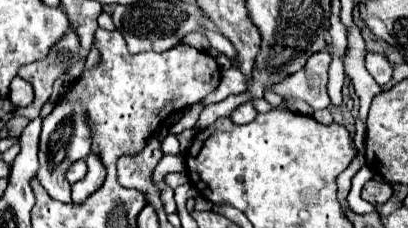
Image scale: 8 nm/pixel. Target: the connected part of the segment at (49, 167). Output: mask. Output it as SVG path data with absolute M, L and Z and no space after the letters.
M80 102L74 106L56 104L54 110L44 118L42 134L40 134L40 174L38 180L46 188L46 192L60 202L70 202L70 184L66 182L66 170L72 162L86 158L92 146L92 128L88 126L88 116Z

